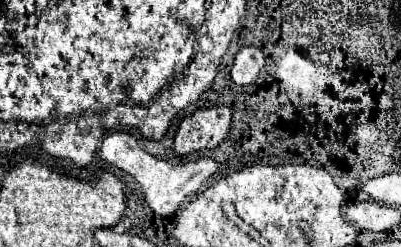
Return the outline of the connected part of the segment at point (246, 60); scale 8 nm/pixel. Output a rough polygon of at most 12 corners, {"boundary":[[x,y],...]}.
{"boundary":[[242,47],[230,77],[236,85],[252,85],[264,67],[258,47]]}

